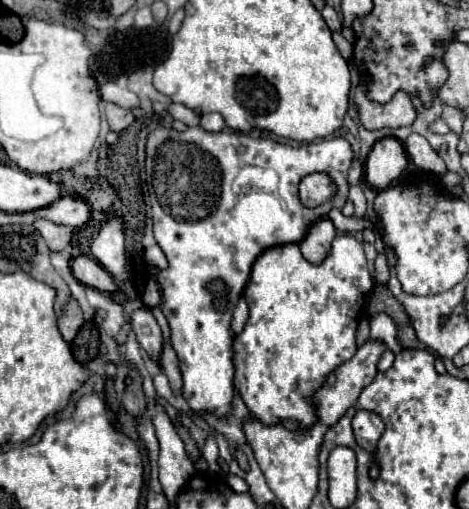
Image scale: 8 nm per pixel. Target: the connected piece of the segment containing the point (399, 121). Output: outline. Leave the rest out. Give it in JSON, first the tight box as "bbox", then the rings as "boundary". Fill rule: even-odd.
{"bbox":[354,85,416,131],"boundary":[[[362,85],[356,87],[356,95],[354,95],[356,107],[358,107],[358,119],[360,125],[366,127],[368,131],[376,131],[376,129],[384,129],[384,127],[406,127],[412,125],[416,119],[416,111],[412,107],[410,95],[404,91],[398,91],[390,103],[380,105],[374,101],[368,101],[364,95]]]}

